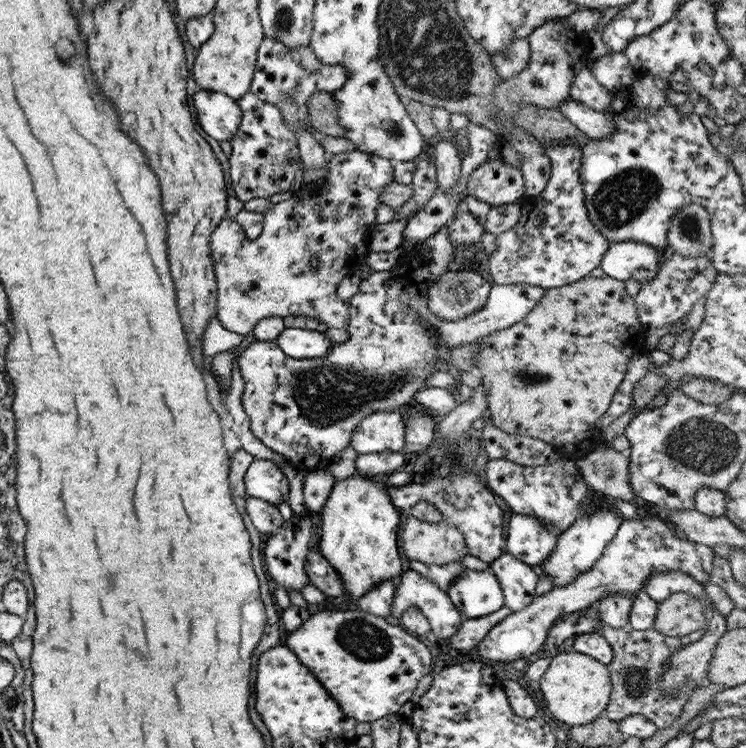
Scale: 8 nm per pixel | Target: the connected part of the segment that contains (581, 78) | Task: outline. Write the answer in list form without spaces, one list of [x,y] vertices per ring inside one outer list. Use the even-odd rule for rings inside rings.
[[[585,66],[571,79],[569,96],[575,102],[585,104],[596,111],[605,110],[611,102],[611,92],[601,86]]]

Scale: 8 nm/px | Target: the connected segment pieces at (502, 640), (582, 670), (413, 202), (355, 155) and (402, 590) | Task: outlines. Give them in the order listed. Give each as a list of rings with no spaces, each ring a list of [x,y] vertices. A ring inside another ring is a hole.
[[[653,515],[625,519],[589,570],[579,573],[567,585],[551,587],[549,592],[535,595],[525,608],[500,620],[475,646],[477,655],[493,664],[526,659],[542,648],[549,626],[564,613],[596,605],[607,594],[625,594],[632,599],[647,584],[651,572],[681,571],[695,582],[705,582],[711,574],[714,557],[712,547],[677,538],[671,524]]]
[[[577,652],[560,653],[549,664],[539,680],[539,690],[545,699],[545,708],[551,716],[565,725],[587,725],[602,716],[606,710],[611,684],[606,666]]]
[[[426,146],[422,152],[415,158],[416,170],[412,177],[410,186],[412,187],[412,196],[399,208],[395,208],[394,220],[402,220],[422,210],[428,200],[437,193],[435,168],[430,158],[430,150]]]
[[[346,151],[335,155],[328,156],[327,165],[329,168],[326,178],[318,180],[316,183],[304,183],[296,192],[293,192],[289,200],[284,202],[279,202],[278,204],[273,204],[266,210],[262,211],[263,224],[262,232],[259,237],[255,240],[246,240],[242,229],[234,222],[230,217],[225,217],[223,221],[215,228],[215,231],[211,234],[208,240],[209,252],[211,253],[211,264],[213,265],[213,274],[215,275],[215,284],[217,290],[216,297],[216,308],[215,308],[215,318],[220,322],[223,328],[228,331],[235,332],[241,336],[245,336],[248,332],[253,330],[255,323],[262,318],[267,317],[286,317],[286,316],[307,316],[315,318],[325,324],[327,328],[345,328],[349,322],[349,312],[346,308],[347,304],[341,303],[339,298],[336,298],[333,293],[334,286],[337,282],[349,273],[356,271],[357,267],[364,261],[366,253],[366,239],[371,233],[371,228],[375,224],[375,210],[382,203],[380,200],[380,195],[382,190],[385,189],[389,182],[393,181],[392,178],[392,166],[393,162],[382,157],[369,155],[364,152],[359,151]],[[311,258],[317,258],[317,268],[311,268],[309,266],[309,260]]]
[[[404,567],[395,584],[395,594],[393,594],[390,614],[393,614],[395,618],[399,618],[403,611],[409,607],[415,607],[423,613],[430,626],[429,635],[435,637],[437,641],[449,641],[463,621],[459,611],[455,609],[455,606],[449,601],[449,597],[443,590],[439,590],[431,580],[427,580],[427,578],[419,576],[417,572]]]

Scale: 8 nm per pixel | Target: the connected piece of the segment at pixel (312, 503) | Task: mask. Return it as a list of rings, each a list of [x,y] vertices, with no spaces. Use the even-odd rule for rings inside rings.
[[[322,467],[305,473],[302,482],[305,508],[319,513],[335,481],[336,479],[329,472],[323,470]]]

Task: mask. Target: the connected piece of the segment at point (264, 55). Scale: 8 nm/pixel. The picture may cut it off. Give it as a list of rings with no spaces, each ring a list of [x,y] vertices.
[[[264,36],[256,52],[255,72],[253,72],[253,78],[251,78],[251,84],[249,84],[247,92],[255,95],[260,101],[277,107],[283,115],[285,127],[293,135],[301,126],[319,142],[323,134],[309,124],[307,99],[317,91],[332,93],[334,90],[341,88],[345,84],[347,76],[349,76],[347,69],[339,63],[321,65],[319,71],[311,73],[301,66],[297,57],[294,57],[293,51],[287,49],[283,43],[277,41],[277,39]]]

